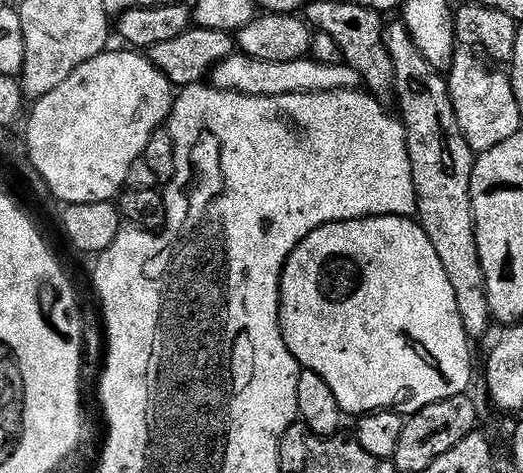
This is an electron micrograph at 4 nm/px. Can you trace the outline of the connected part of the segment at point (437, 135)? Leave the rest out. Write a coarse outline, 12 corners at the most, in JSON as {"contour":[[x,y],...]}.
{"contour":[[386,24],[419,224],[467,335],[491,318],[475,154],[448,80]]}

